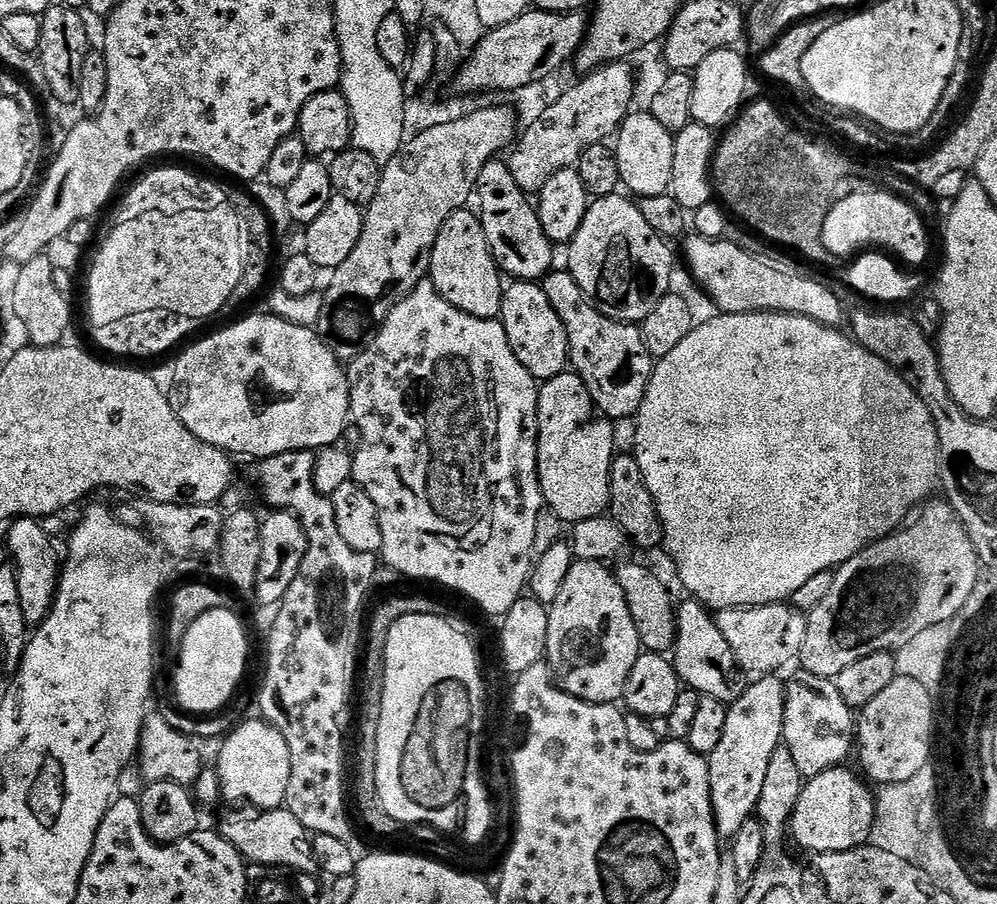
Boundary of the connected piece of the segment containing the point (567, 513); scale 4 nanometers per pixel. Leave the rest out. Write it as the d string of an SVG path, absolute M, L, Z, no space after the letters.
M574 371L543 381L539 389L536 469L545 505L568 526L605 515L610 508L610 466L618 452L613 421L597 413L586 382Z

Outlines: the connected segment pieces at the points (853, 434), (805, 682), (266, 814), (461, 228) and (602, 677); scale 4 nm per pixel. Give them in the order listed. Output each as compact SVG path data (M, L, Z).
M785 312L716 314L713 320L708 320L705 324L697 323L692 332L686 334L686 338L682 338L682 343L675 350L670 350L670 354L659 357L655 361L648 389L642 398L642 406L634 417L634 423L636 423L636 449L634 449L634 455L638 467L642 470L642 478L646 478L646 490L650 490L650 498L654 498L654 506L658 510L658 518L662 522L662 530L664 531L663 551L668 551L668 556L672 559L677 574L680 575L680 584L688 591L687 595L693 600L699 600L709 610L753 608L763 604L791 601L794 590L798 590L809 578L814 578L814 574L831 572L839 568L840 565L850 562L850 558L854 558L854 554L858 554L866 546L870 546L874 542L886 538L891 532L897 531L909 519L913 509L923 505L933 495L933 493L931 494L932 487L934 489L937 487L940 447L938 446L938 434L934 426L934 418L930 414L930 410L924 405L922 398L918 398L918 394L914 394L912 387L906 383L896 369L891 368L886 362L882 362L882 358L870 354L870 350L866 350L863 346L857 344L847 331L844 331L845 333L840 331L844 330L839 327L827 328L825 324L819 324L805 316L795 316Z
M796 670L792 677L787 677L784 686L784 739L783 747L790 750L794 763L798 765L801 776L811 778L831 768L839 768L845 763L848 755L853 755L854 741L858 736L858 720L854 709L842 702L838 686L827 676L810 674Z
M267 809L250 820L240 818L230 821L224 828L221 827L221 835L241 852L241 856L249 863L263 865L267 868L274 866L286 866L296 870L297 873L315 875L319 868L314 858L310 834L302 826L294 814L288 809Z
M462 207L450 214L442 230L438 230L438 242L434 242L432 247L430 278L438 294L442 294L450 306L474 318L494 320L500 315L506 284L486 242L486 230L479 215L475 211L468 211L467 207Z
M576 560L570 566L558 598L548 608L546 646L546 663L551 675L574 698L591 704L616 704L623 697L626 678L630 678L630 670L634 670L642 649L638 630L634 630L634 618L630 618L630 606L626 606L622 586L618 586L615 571L608 564Z

